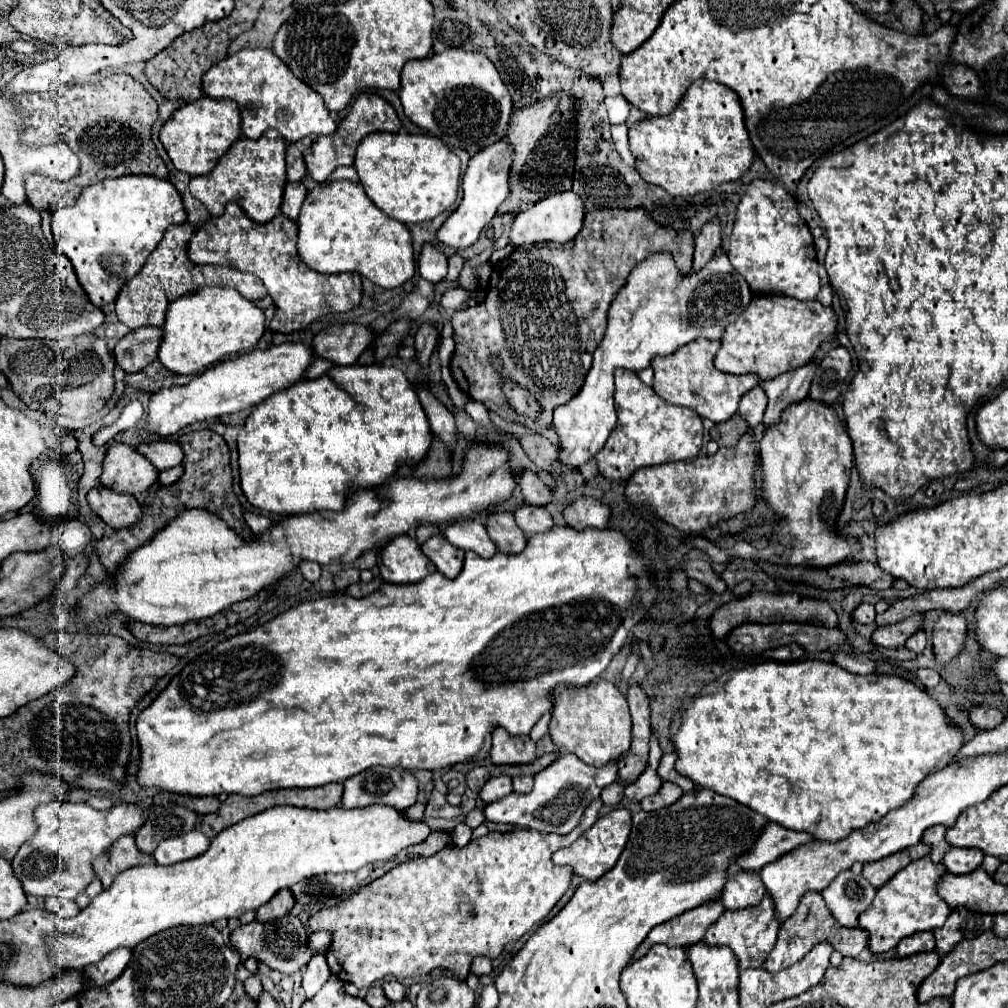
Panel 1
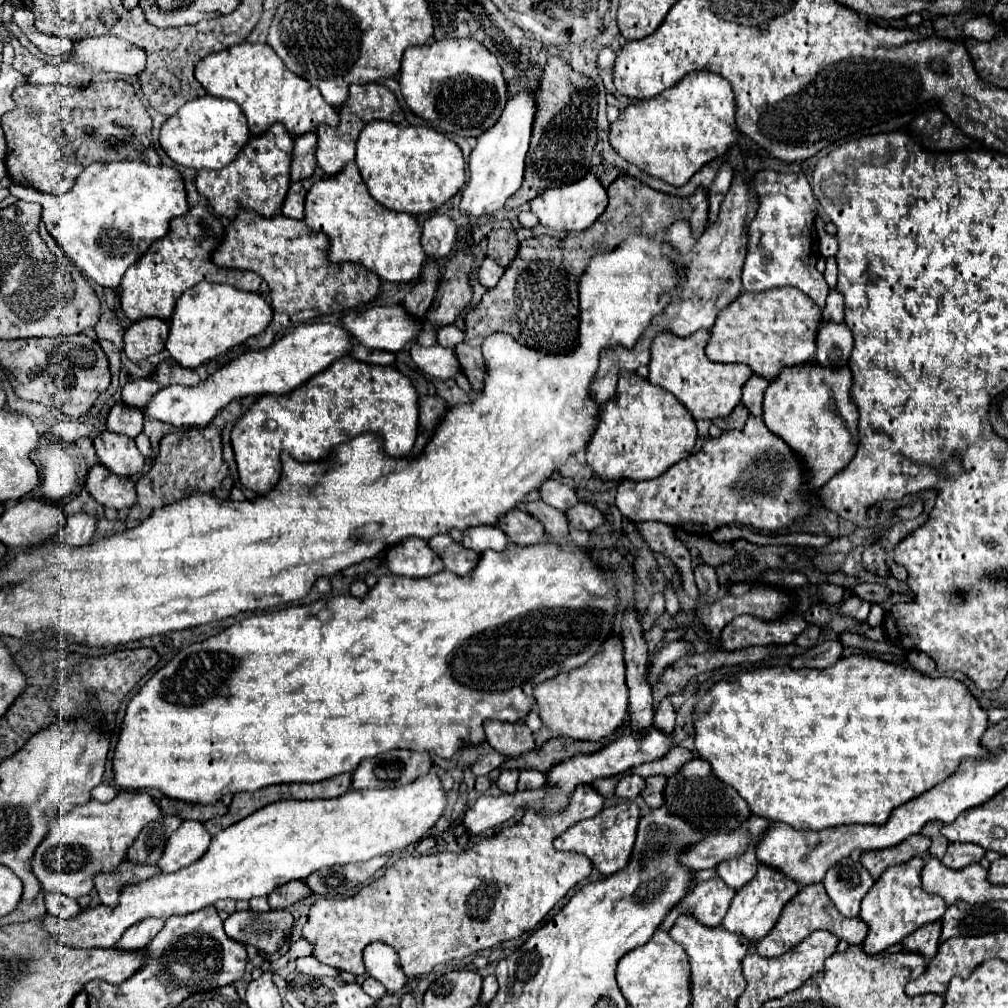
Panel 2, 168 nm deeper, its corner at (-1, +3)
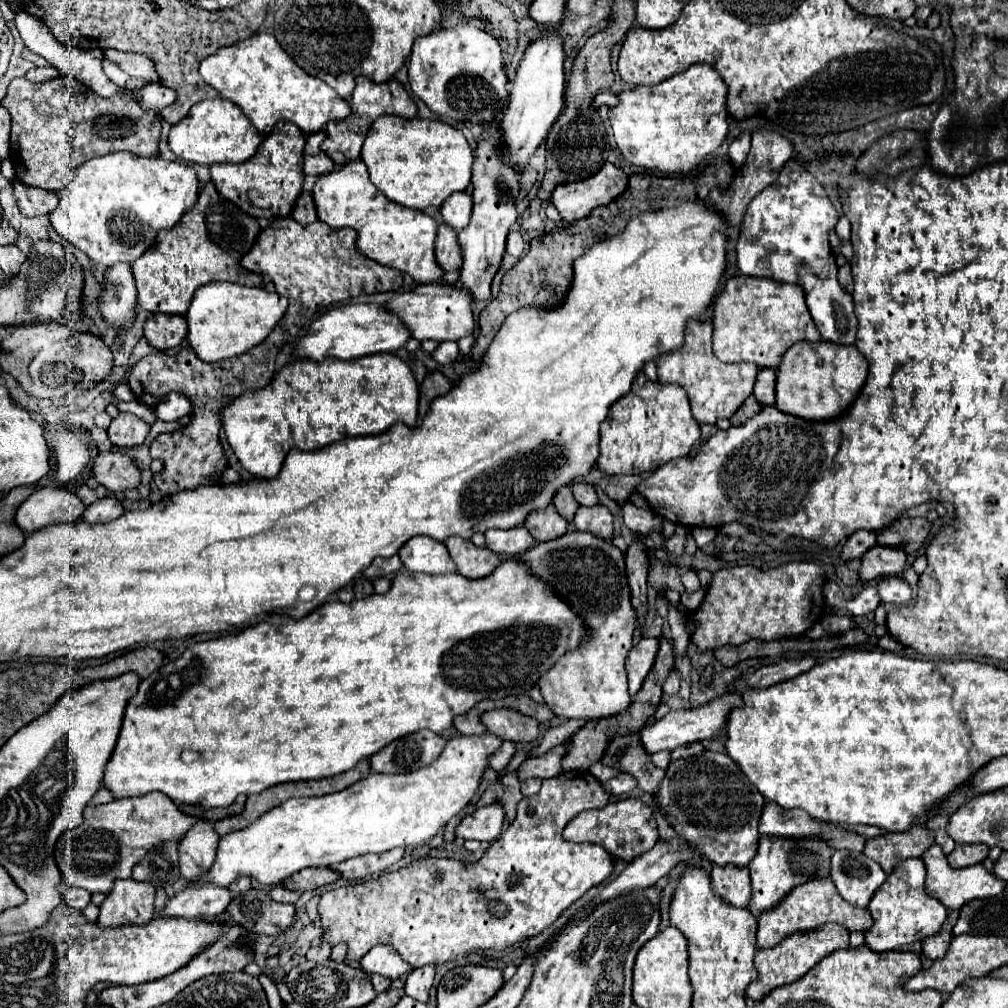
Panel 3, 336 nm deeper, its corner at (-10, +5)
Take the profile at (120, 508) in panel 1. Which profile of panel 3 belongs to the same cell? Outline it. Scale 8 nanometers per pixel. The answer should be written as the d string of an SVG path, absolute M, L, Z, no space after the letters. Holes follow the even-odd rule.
M120 450L100 452L94 460L92 474L102 486L106 486L114 494L132 490L140 484L138 466L134 464L134 460L128 454Z

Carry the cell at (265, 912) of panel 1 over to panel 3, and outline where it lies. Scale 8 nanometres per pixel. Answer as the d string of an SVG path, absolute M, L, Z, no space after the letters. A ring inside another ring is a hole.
M306 868L302 872L294 872L294 876L290 876L290 880L284 880L282 884L290 890L304 892L304 890L316 890L316 888L328 886L338 878L340 874L330 868Z

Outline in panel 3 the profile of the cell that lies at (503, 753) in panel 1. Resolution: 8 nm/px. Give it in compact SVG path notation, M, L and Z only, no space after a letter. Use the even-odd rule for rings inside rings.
M510 708L490 710L482 714L482 724L488 732L494 732L502 740L512 742L534 742L540 736L540 724Z

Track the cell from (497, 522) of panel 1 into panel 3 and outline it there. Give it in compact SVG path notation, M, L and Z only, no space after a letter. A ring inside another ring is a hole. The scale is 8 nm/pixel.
M552 504L544 510L532 512L524 524L536 542L548 542L568 532L568 520L564 520Z

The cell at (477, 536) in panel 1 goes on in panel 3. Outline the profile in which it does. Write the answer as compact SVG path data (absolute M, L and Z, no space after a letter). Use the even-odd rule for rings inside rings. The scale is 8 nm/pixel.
M524 526L518 528L510 528L506 532L498 532L498 530L490 530L486 532L486 546L494 552L494 554L520 554L526 548L534 546L534 538L530 536L530 532Z

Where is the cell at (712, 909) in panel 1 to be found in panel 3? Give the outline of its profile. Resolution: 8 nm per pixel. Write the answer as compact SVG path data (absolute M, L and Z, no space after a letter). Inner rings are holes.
M714 864L712 886L720 898L724 898L734 906L746 906L750 902L752 888L750 888L750 872L746 868L734 868L734 866L718 868Z

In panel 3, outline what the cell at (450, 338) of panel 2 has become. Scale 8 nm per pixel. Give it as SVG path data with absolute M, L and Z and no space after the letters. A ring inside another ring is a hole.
M438 282L438 284L422 284L406 294L394 296L390 302L386 302L386 308L390 308L400 320L408 324L414 338L446 342L472 334L474 330L472 302L474 298L462 286Z

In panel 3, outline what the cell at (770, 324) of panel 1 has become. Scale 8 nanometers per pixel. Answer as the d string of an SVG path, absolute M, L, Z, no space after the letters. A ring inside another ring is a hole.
M734 276L726 280L712 308L714 354L722 362L752 362L758 368L778 368L784 352L800 340L818 342L820 332L808 312L802 288L770 278Z

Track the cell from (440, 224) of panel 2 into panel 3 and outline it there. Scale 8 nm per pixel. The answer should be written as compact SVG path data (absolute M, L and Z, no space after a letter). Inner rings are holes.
M468 190L456 192L454 196L450 196L450 200L446 200L446 204L442 204L442 218L446 224L450 224L456 230L462 230L472 214L472 196L468 194Z

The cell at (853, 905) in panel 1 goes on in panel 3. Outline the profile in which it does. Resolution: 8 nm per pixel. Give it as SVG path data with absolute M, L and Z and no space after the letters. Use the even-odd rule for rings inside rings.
M836 850L832 854L830 876L840 896L860 908L868 906L874 892L886 880L886 872L882 872L878 862L852 850Z

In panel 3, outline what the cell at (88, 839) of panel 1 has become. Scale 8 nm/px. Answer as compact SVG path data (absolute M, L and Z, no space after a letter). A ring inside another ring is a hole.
M148 792L148 796L120 798L102 806L84 810L84 824L66 830L56 842L56 864L70 886L86 888L88 892L108 894L118 878L130 878L134 864L142 856L168 840L180 842L184 834L198 822L178 810L178 806L162 792Z

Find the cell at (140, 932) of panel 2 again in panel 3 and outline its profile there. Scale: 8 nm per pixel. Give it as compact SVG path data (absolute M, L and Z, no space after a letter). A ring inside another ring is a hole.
M216 884L188 886L178 896L168 900L164 910L156 916L178 916L178 918L208 918L222 914L230 904L230 888L216 888Z

